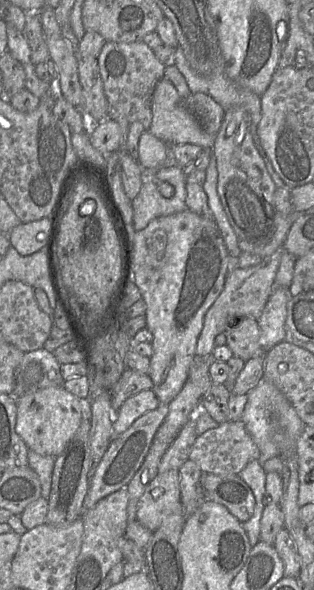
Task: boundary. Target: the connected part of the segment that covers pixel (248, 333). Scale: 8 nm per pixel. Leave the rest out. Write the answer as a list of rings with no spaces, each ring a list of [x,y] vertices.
[[[244,317],[225,330],[226,344],[235,356],[242,358],[245,362],[251,358],[266,355],[260,339],[260,328],[257,319]]]

